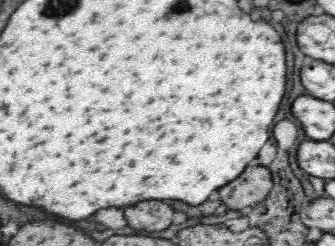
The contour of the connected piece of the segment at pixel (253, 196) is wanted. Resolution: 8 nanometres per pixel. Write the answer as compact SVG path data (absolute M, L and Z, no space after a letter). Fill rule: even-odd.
M248 166L238 178L218 189L219 201L228 210L250 210L266 198L272 188L272 175L268 167Z

